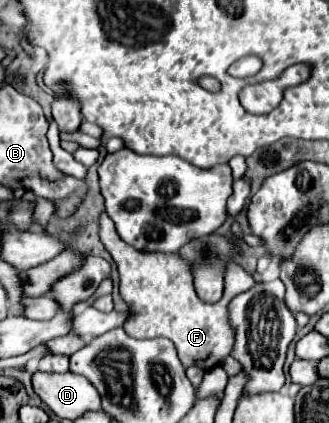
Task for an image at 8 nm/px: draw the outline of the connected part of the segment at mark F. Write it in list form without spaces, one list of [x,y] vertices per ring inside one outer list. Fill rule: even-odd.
[[[105,213],[99,215],[99,239],[113,257],[121,277],[119,291],[123,301],[129,305],[129,317],[123,323],[127,335],[135,339],[165,337],[173,341],[183,367],[191,367],[203,361],[205,371],[221,363],[231,353],[235,331],[229,323],[229,303],[235,295],[255,287],[255,279],[245,273],[239,263],[229,261],[225,265],[223,299],[211,305],[197,297],[193,285],[193,267],[187,259],[183,259],[183,255],[147,255],[135,251],[131,245],[119,239],[113,221]]]

